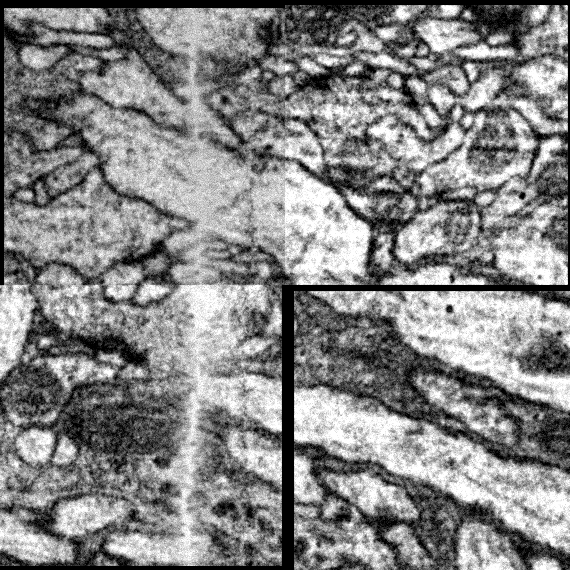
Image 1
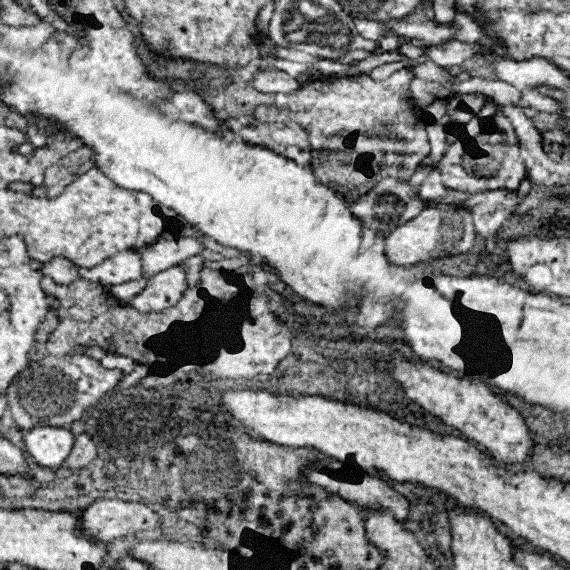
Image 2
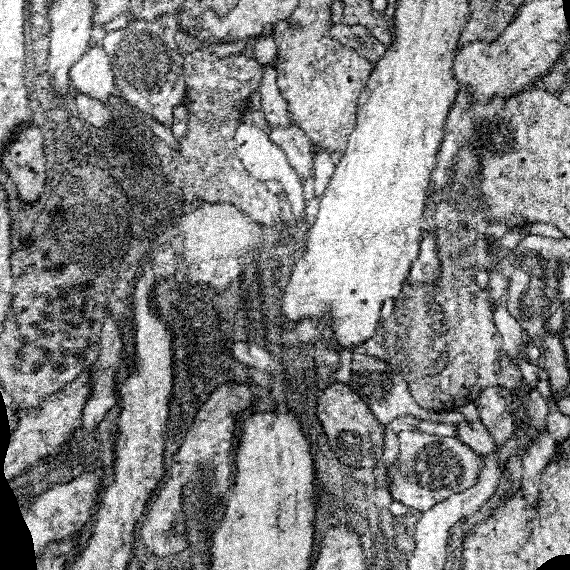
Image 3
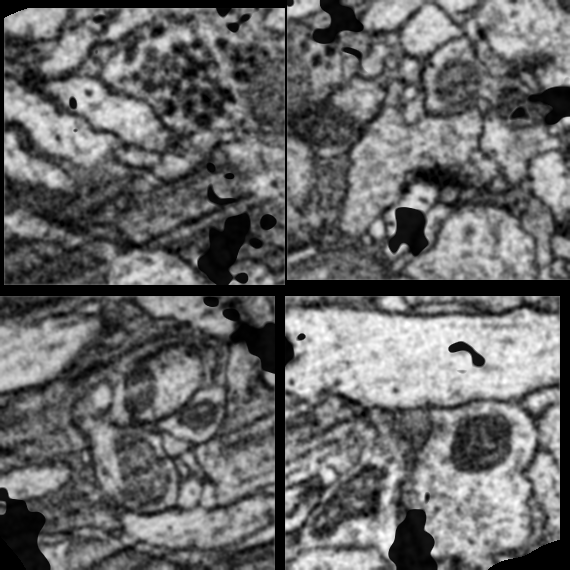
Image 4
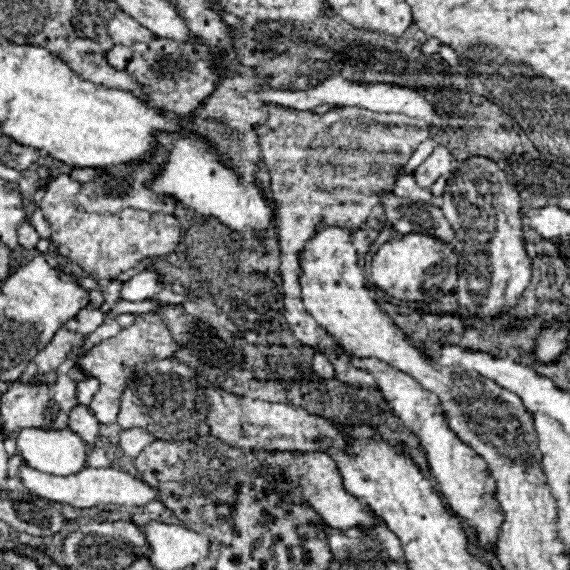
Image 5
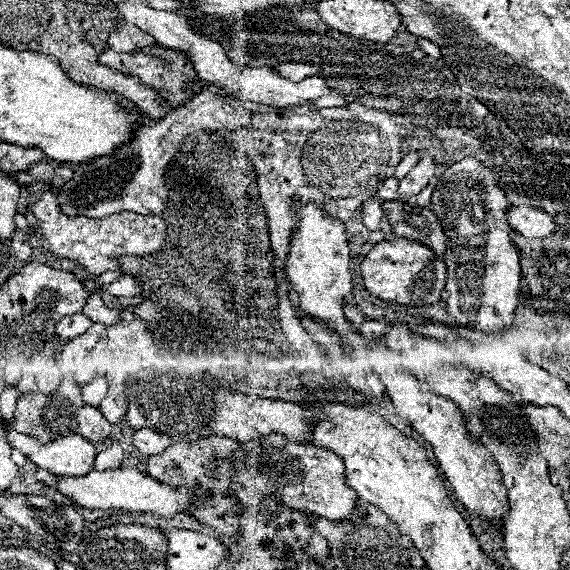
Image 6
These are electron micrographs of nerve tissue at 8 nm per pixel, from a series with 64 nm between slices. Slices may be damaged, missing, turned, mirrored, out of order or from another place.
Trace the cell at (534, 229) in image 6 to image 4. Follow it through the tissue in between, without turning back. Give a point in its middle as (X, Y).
(31, 482)

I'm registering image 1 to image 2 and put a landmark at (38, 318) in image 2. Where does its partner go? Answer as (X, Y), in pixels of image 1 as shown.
(27, 316)

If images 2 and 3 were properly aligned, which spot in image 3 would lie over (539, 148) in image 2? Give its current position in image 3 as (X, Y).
(457, 522)

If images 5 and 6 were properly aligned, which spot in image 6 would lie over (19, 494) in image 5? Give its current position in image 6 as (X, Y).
(27, 494)

